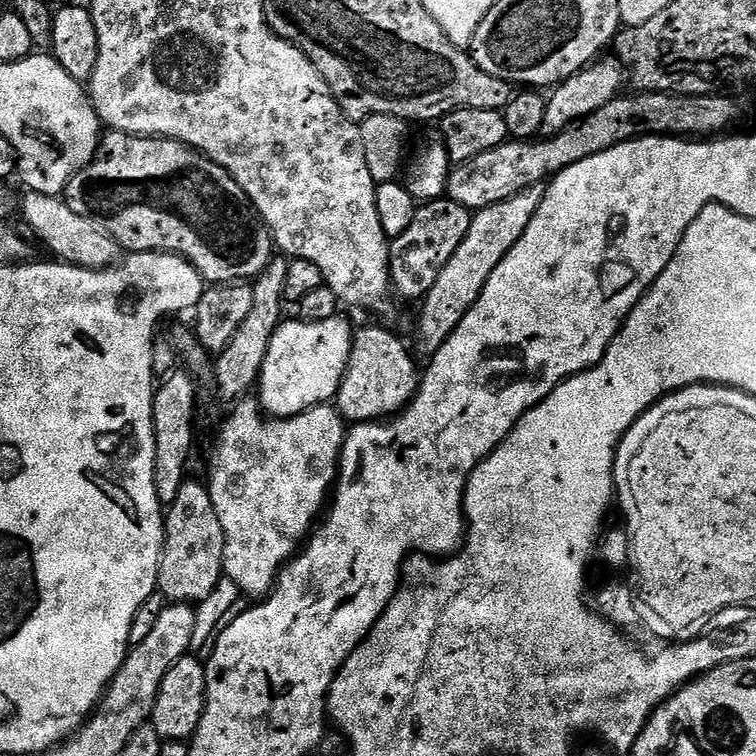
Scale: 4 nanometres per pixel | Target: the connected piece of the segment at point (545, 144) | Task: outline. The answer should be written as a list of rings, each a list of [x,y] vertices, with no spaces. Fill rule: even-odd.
[[[636,92],[632,96],[624,96],[618,94],[610,102],[606,102],[606,106],[601,106],[598,110],[594,110],[594,114],[586,114],[586,118],[574,121],[570,126],[566,126],[558,134],[553,136],[544,136],[543,138],[533,138],[530,140],[513,140],[509,139],[502,146],[494,146],[494,150],[486,150],[486,154],[478,154],[478,158],[474,158],[465,164],[457,164],[448,173],[448,187],[446,189],[447,199],[458,202],[462,206],[466,206],[470,210],[479,210],[489,208],[498,202],[506,202],[506,198],[514,198],[514,194],[518,194],[522,190],[534,187],[535,184],[544,184],[551,181],[552,177],[557,176],[562,170],[566,170],[570,166],[574,166],[574,162],[582,162],[582,158],[594,158],[594,154],[602,154],[602,150],[610,150],[614,146],[618,146],[622,142],[630,142],[637,140],[643,136],[678,136],[681,138],[712,138],[717,134],[727,133],[744,115],[748,112],[748,104],[744,100],[739,100],[736,96],[720,96],[724,94],[709,94],[707,96],[679,96],[677,92]]]

